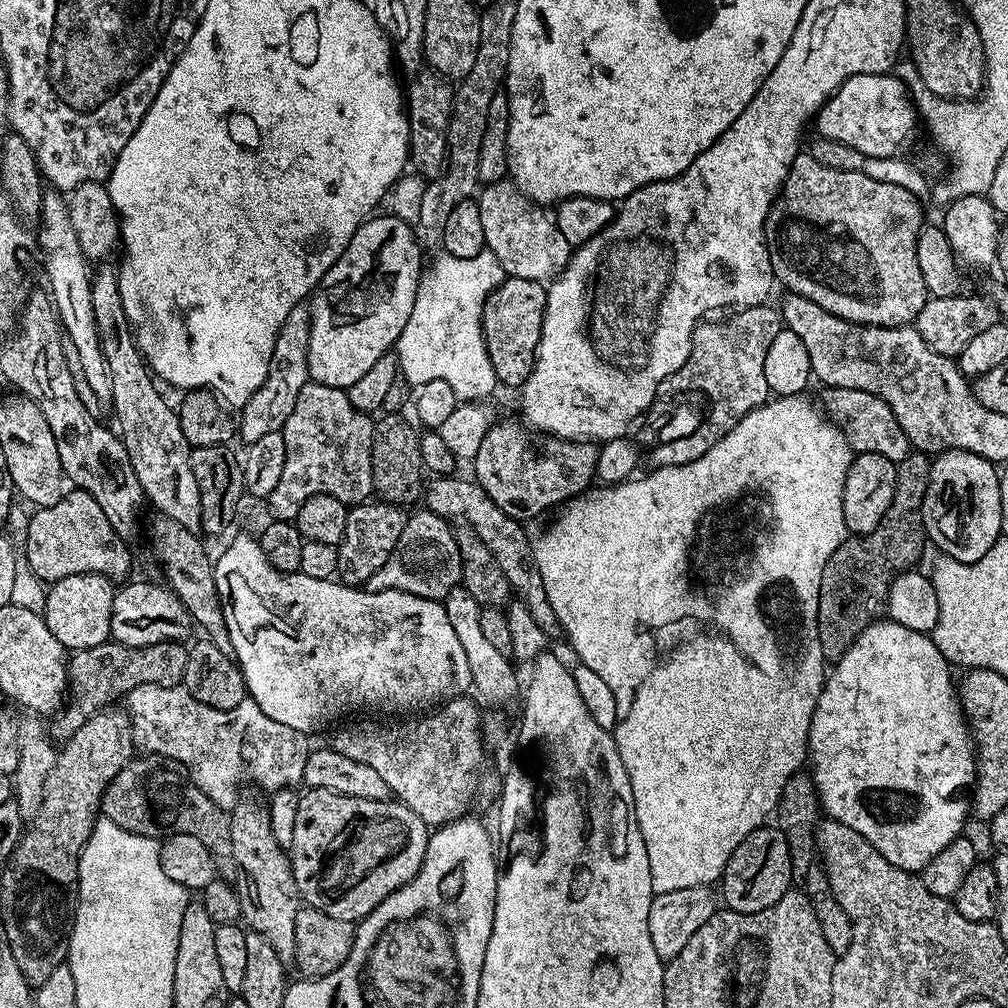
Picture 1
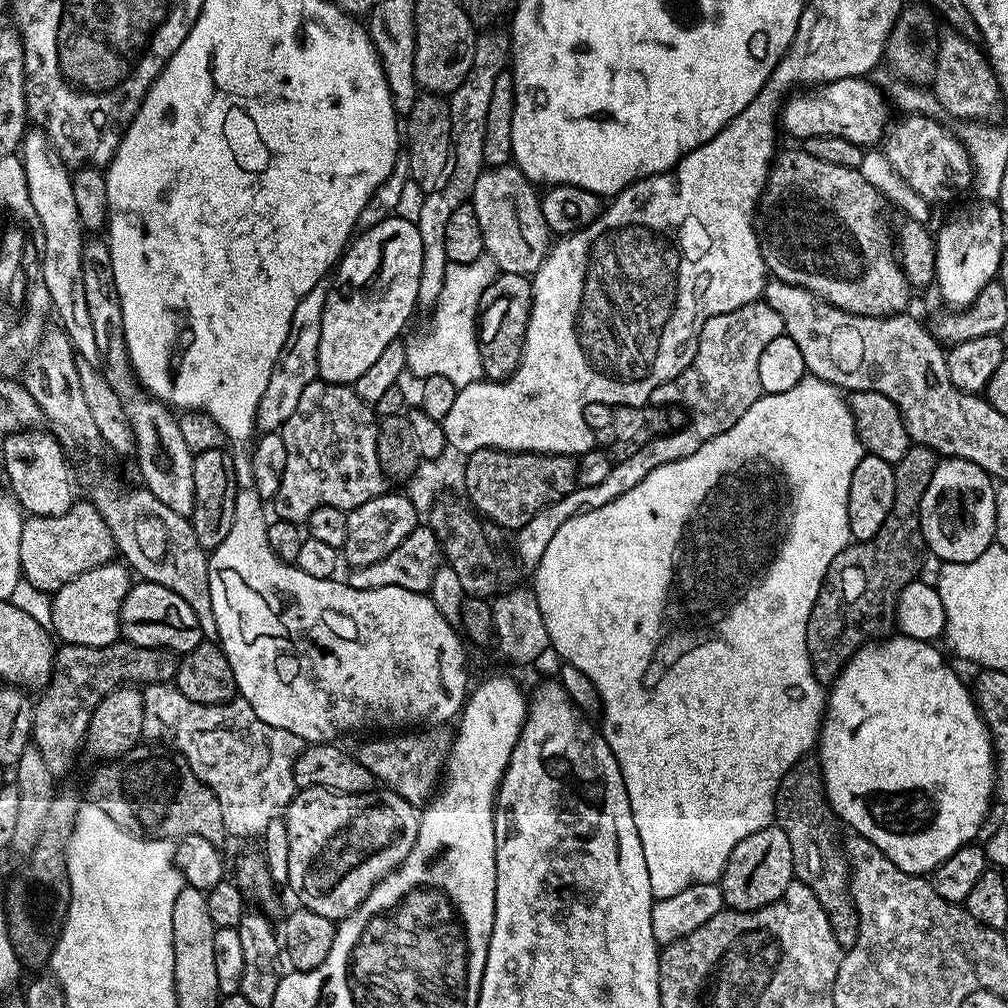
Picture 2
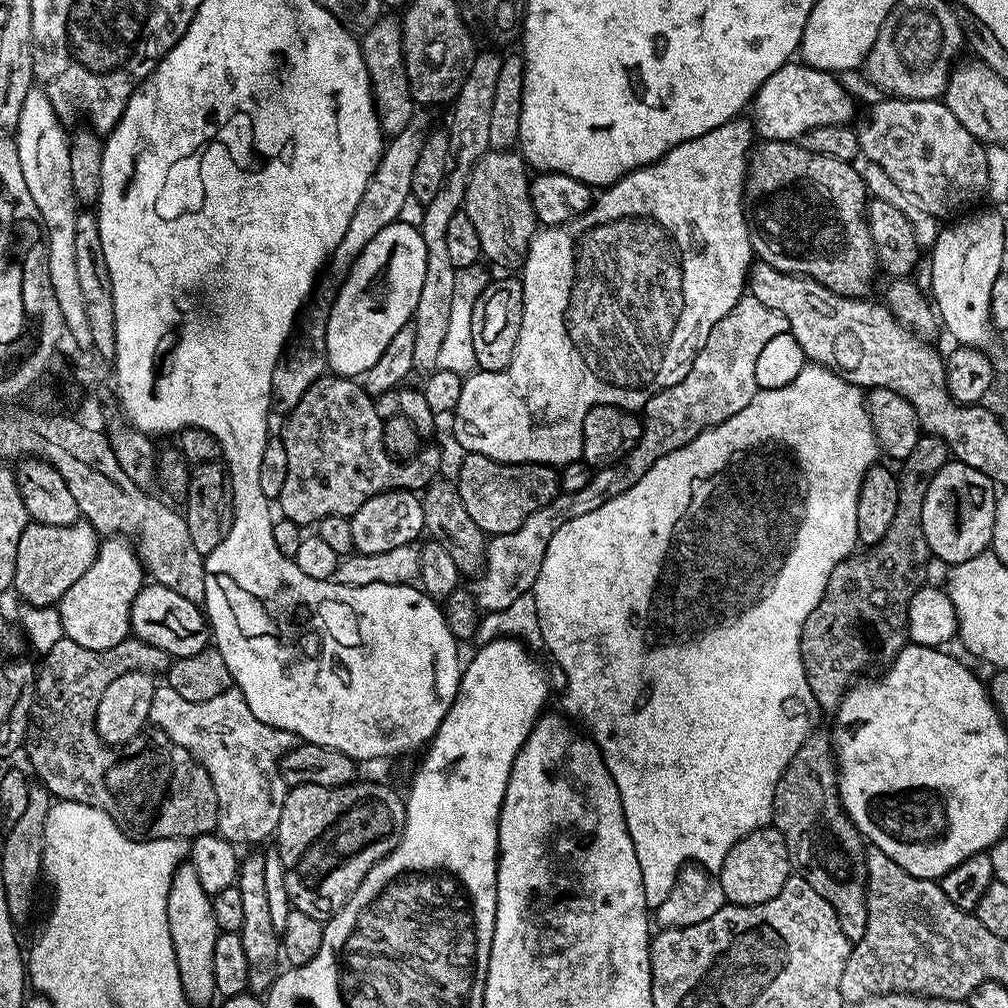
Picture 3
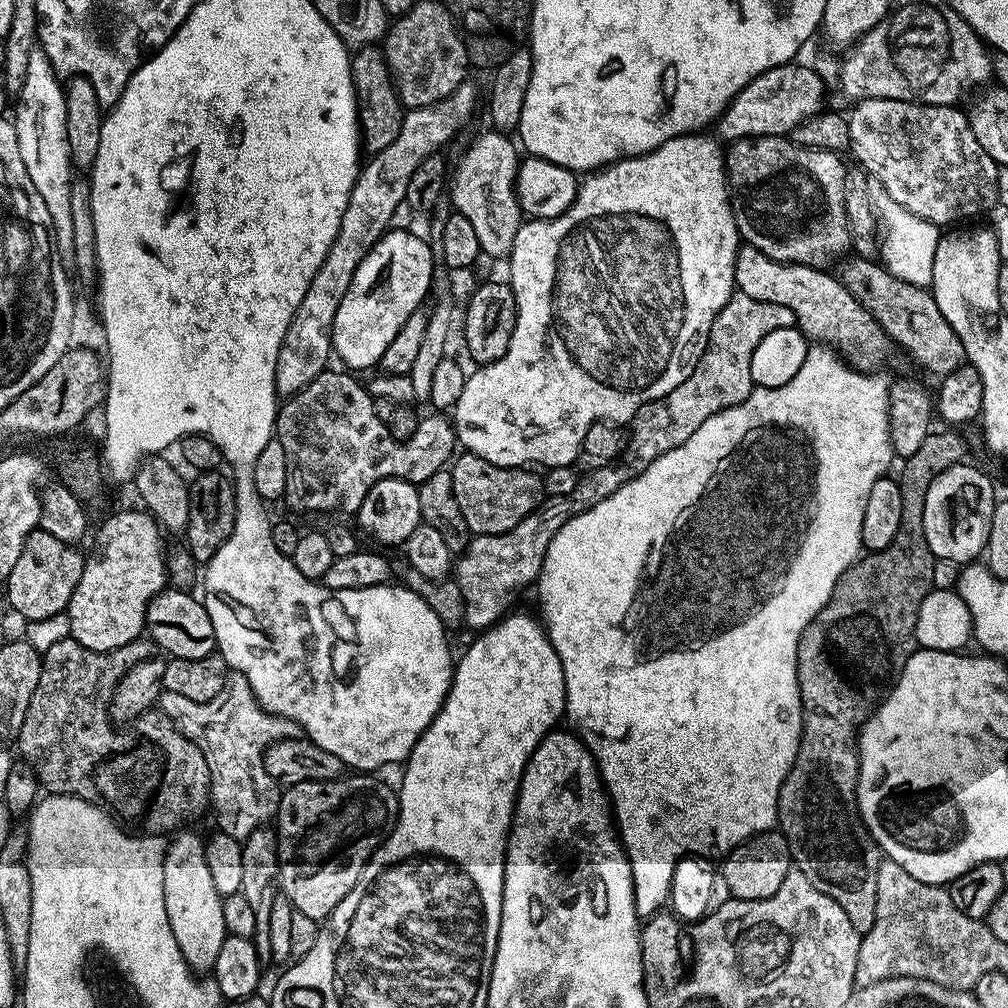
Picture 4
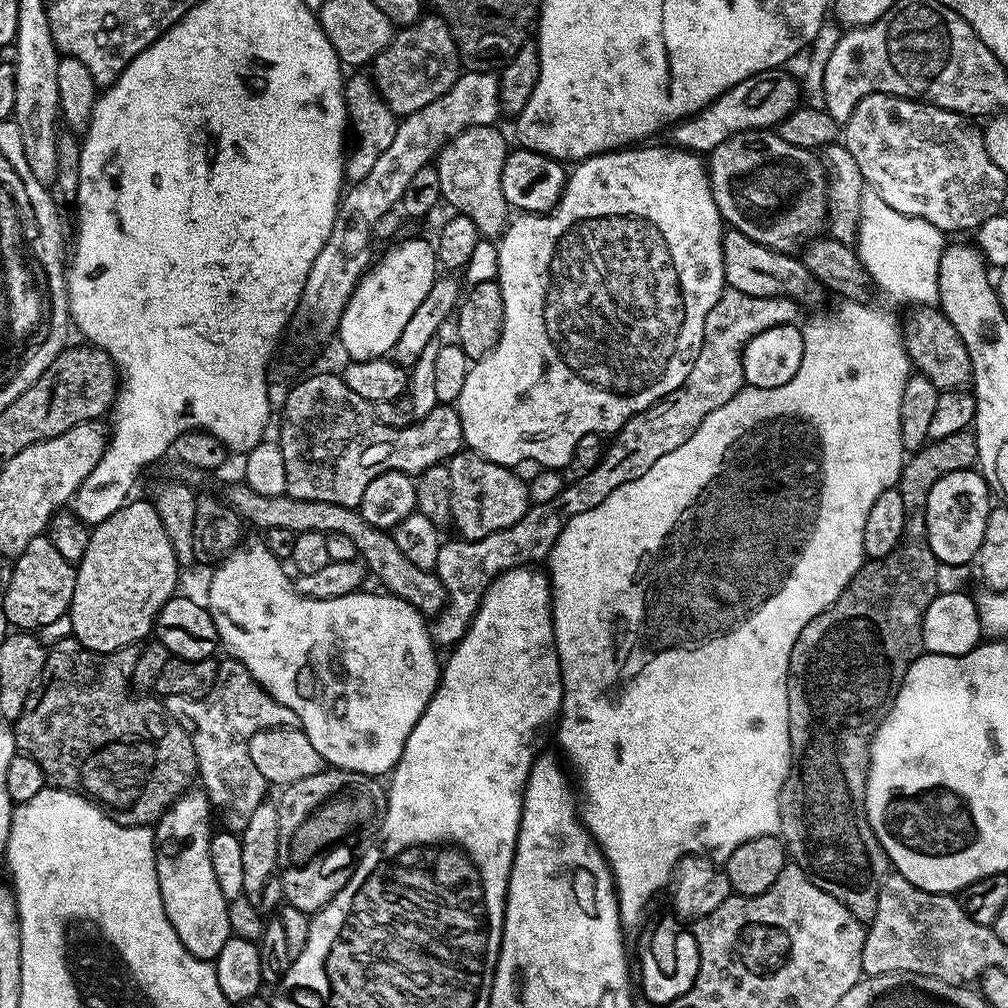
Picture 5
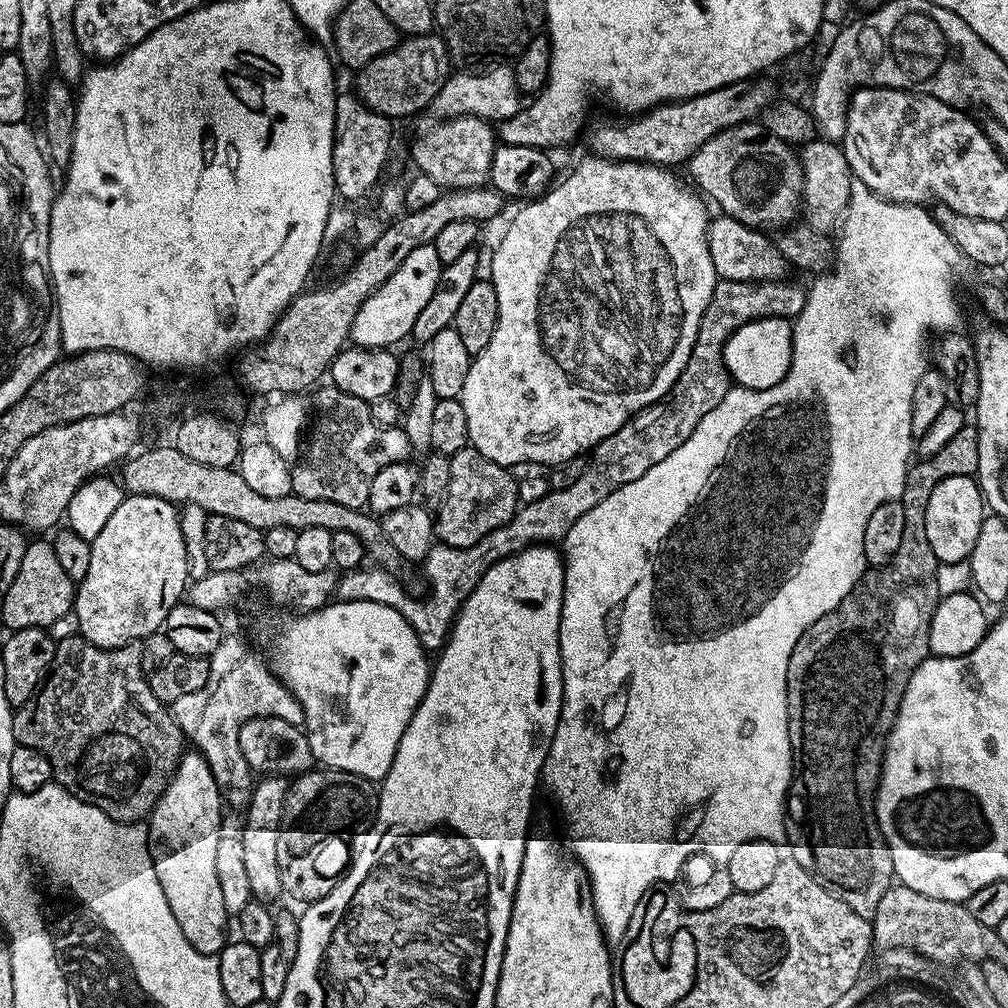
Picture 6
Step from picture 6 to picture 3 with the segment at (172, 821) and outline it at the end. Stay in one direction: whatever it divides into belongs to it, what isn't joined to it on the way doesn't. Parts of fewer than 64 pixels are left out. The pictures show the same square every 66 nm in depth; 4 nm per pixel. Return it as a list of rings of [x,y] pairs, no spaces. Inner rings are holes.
[[[181,863],[170,882],[168,895],[168,921],[170,922],[170,938],[174,942],[174,954],[178,962],[178,974],[182,982],[182,990],[193,1006],[208,1004],[217,999],[214,986],[214,942],[218,929],[214,922],[212,897],[198,882],[198,874],[191,863]]]

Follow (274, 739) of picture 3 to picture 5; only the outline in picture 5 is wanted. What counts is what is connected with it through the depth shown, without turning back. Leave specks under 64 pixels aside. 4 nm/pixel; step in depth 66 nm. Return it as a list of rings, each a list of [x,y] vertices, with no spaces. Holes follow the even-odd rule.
[[[231,658],[219,661],[217,670],[218,690],[207,696],[192,699],[186,696],[167,697],[168,713],[180,723],[196,751],[198,776],[205,784],[203,791],[220,792],[218,816],[224,819],[223,827],[229,832],[241,833],[250,822],[250,814],[269,795],[270,785],[262,778],[258,766],[250,758],[248,743],[255,732],[267,728],[298,728],[300,719],[294,710],[282,706],[252,677],[242,662]],[[220,690],[220,692],[218,692]]]

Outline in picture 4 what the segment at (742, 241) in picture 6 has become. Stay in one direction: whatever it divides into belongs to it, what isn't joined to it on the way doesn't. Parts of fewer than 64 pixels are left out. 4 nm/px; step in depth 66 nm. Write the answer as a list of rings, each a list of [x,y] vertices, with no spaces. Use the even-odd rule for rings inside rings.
[[[741,243],[736,252],[736,288],[758,302],[774,302],[794,310],[796,327],[809,341],[831,346],[842,353],[849,365],[860,370],[876,370],[888,356],[890,339],[880,323],[856,301],[831,271],[805,264],[787,264],[762,254],[754,246]]]

